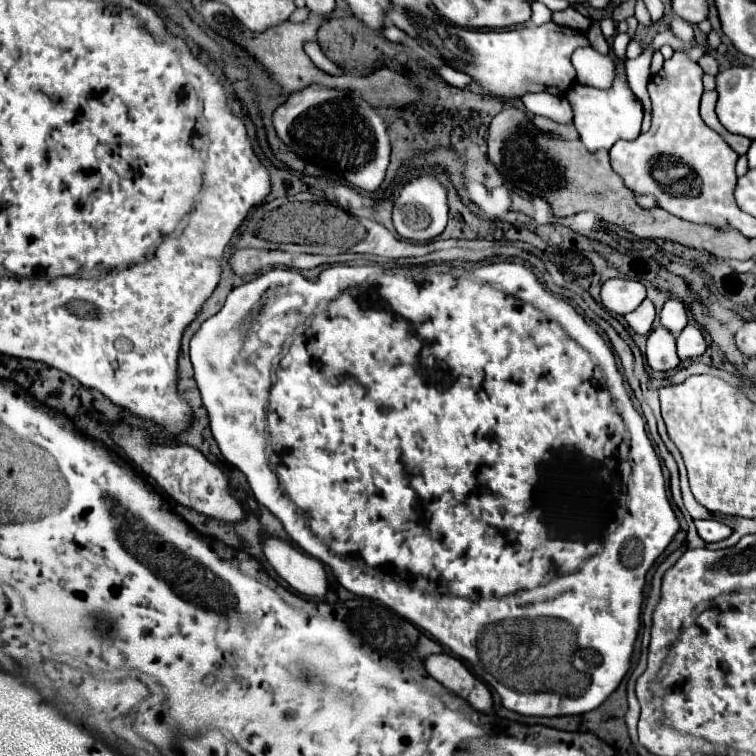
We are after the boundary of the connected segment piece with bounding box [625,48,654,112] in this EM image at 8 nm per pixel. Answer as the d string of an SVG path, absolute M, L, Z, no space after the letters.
M647 48L636 59L625 61L628 84L635 96L639 97L644 112L651 112L647 84L651 78L650 64L653 53L654 51L651 48Z

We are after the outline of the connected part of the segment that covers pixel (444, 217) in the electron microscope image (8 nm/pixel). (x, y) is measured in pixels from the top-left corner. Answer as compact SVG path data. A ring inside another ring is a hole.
M423 174L419 178L409 180L395 200L393 206L393 224L395 230L405 238L413 242L427 242L437 238L449 220L449 204L447 204L447 190L445 186L435 178L435 174Z

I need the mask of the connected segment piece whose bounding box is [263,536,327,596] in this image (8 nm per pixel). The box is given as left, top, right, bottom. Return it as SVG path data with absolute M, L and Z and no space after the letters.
M267 538L263 554L275 572L299 594L323 596L327 592L327 574L317 558L307 556L281 538Z

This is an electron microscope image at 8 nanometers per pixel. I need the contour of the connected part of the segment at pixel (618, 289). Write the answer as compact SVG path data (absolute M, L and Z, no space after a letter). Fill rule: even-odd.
M611 278L601 288L601 304L613 316L625 316L645 298L645 286L631 278Z

